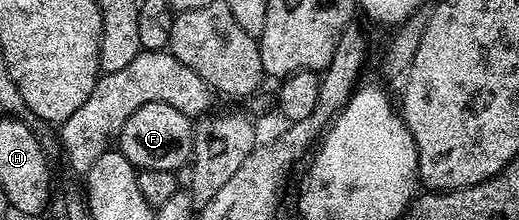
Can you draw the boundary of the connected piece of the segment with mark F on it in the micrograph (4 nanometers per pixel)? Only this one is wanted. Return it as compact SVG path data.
M145 103L145 107L137 107L137 111L129 115L125 127L118 135L117 149L136 170L175 173L193 157L192 118L177 111L177 107L169 107L169 103Z

